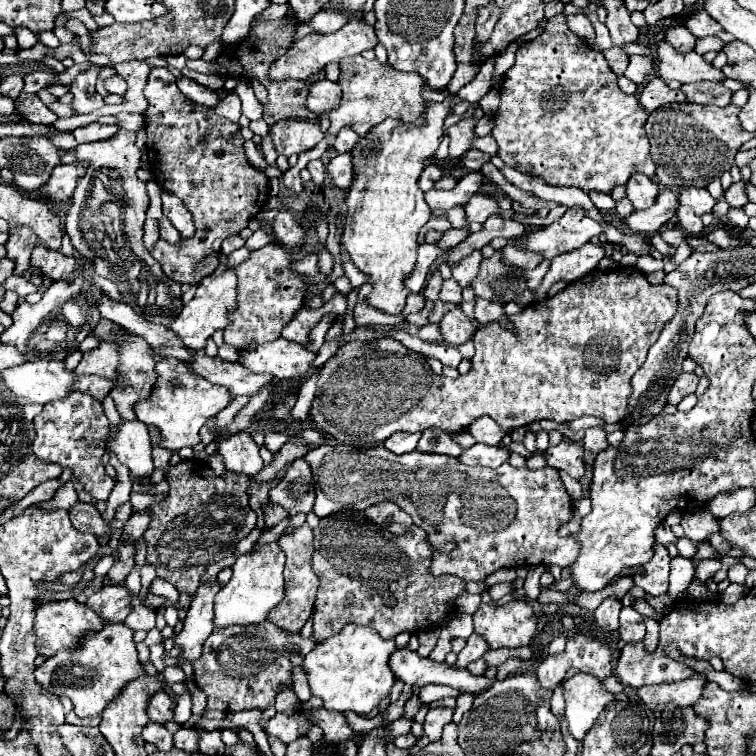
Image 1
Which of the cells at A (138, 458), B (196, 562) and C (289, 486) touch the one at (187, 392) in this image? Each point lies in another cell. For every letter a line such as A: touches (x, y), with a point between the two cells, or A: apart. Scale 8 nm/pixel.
A: touches (142, 422)
B: touches (165, 447)
C: apart

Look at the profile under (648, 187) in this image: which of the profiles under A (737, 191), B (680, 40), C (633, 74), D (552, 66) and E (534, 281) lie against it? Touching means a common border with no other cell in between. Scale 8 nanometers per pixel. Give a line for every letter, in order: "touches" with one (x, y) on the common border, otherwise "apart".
A: apart
B: apart
C: apart
D: touches (638, 173)
E: apart

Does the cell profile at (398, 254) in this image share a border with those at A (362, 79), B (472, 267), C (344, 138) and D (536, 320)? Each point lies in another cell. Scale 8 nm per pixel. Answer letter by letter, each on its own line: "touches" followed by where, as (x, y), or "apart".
A: touches (400, 122)
B: apart
C: touches (355, 145)
D: apart

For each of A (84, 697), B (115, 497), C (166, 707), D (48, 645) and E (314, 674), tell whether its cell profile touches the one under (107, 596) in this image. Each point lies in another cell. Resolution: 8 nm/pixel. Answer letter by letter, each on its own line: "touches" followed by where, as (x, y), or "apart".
A: touches (114, 622)
B: apart
C: apart
D: touches (97, 612)
E: apart

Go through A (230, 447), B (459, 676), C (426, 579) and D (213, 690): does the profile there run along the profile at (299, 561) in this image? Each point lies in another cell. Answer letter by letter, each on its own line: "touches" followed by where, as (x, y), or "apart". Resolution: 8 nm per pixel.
A: apart
B: apart
C: touches (314, 571)
D: touches (282, 627)

